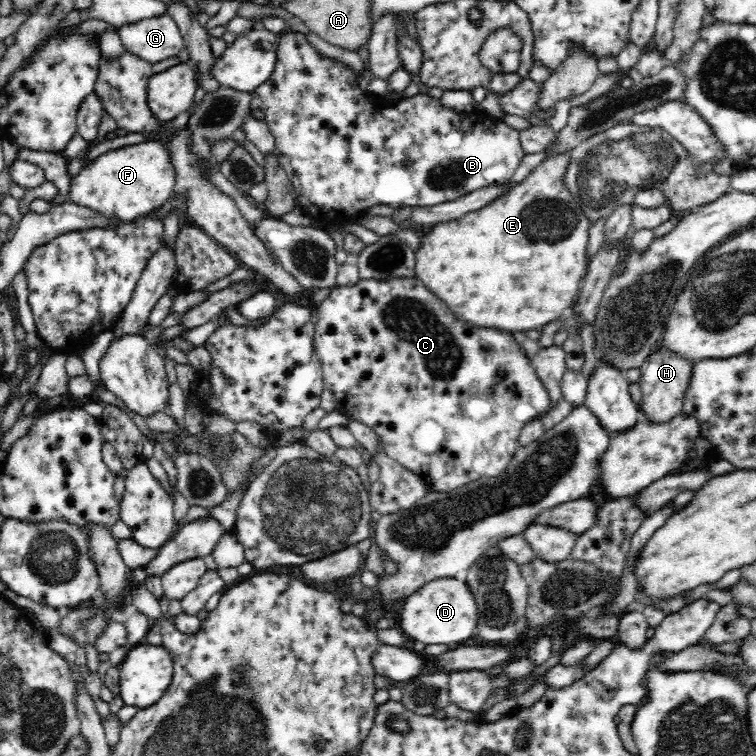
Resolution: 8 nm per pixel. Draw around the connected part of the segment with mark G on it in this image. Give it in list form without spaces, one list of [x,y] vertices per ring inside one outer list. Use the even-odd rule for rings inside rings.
[[[168,13],[124,24],[118,32],[126,50],[152,64],[178,56],[185,47],[180,28]]]

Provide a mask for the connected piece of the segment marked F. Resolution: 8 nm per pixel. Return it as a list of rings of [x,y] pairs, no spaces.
[[[158,139],[142,143],[126,145],[111,149],[86,163],[77,177],[71,180],[68,200],[98,210],[106,217],[116,217],[122,221],[130,221],[142,217],[157,209],[170,195],[176,186],[176,169],[172,163],[172,153],[166,143]]]

